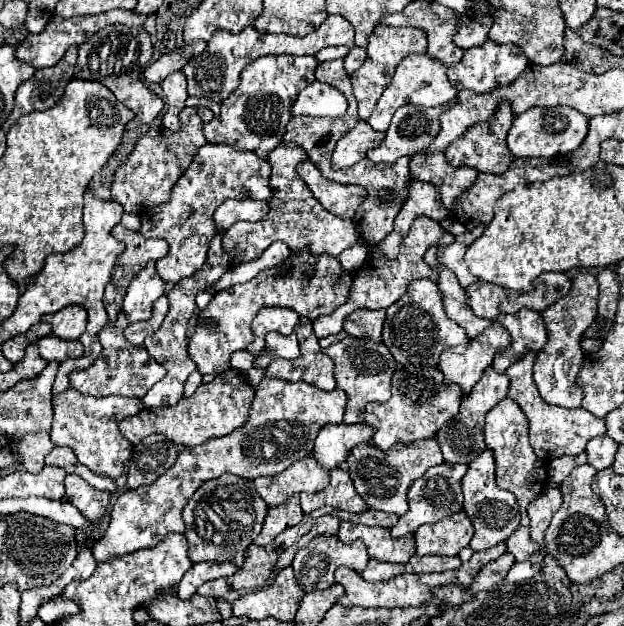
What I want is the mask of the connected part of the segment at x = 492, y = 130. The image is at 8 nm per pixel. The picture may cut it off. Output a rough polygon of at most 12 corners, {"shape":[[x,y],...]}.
{"shape":[[502,103],[490,123],[450,143],[450,165],[506,171],[514,115]]}

